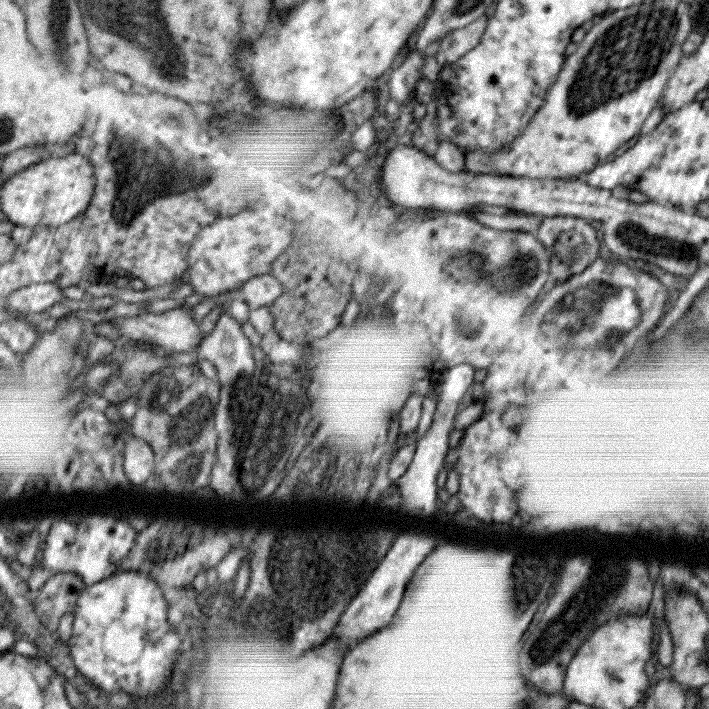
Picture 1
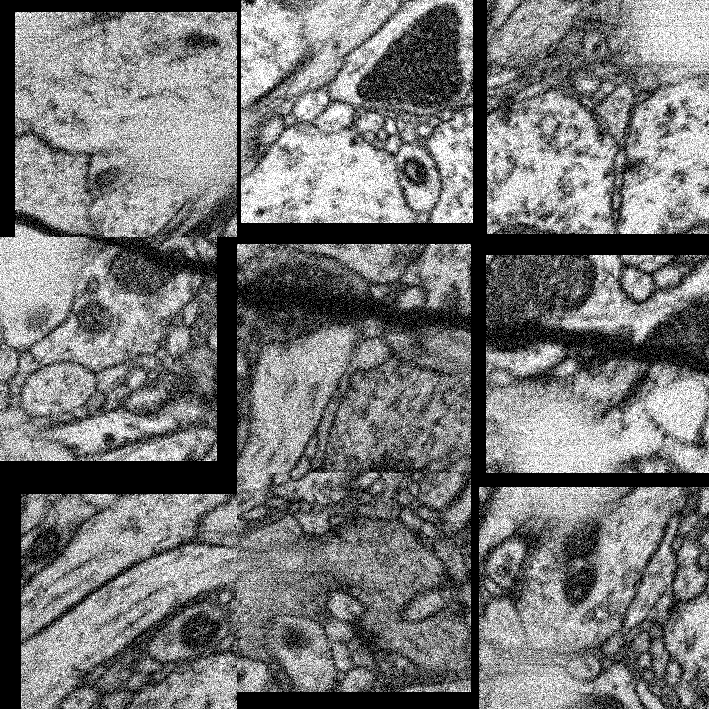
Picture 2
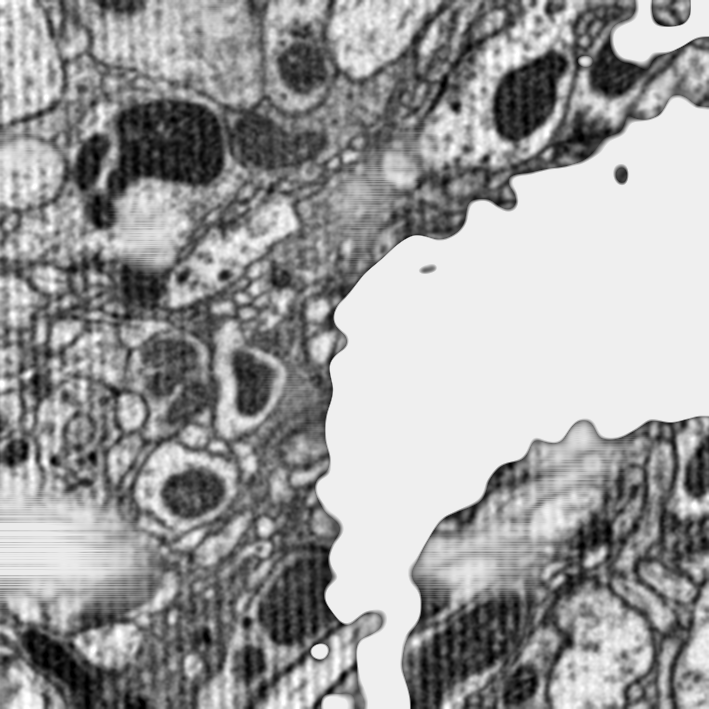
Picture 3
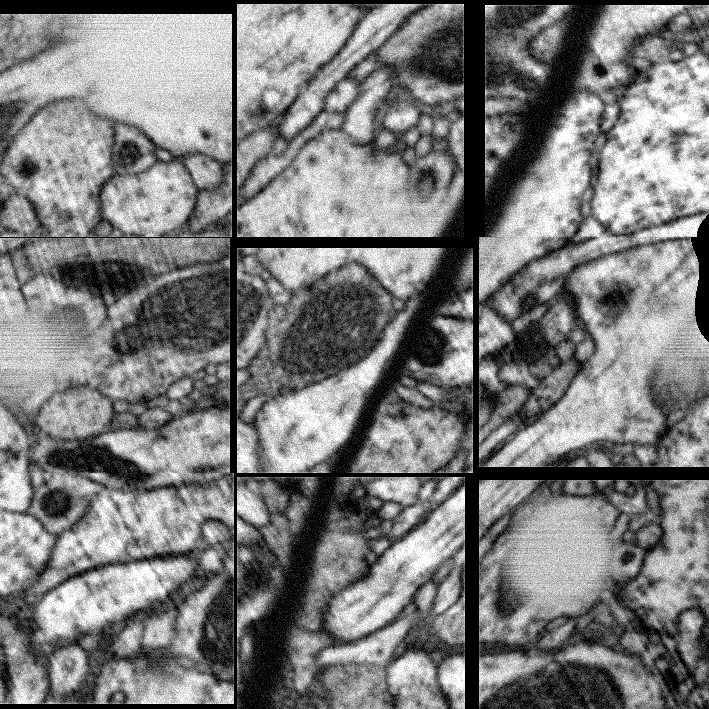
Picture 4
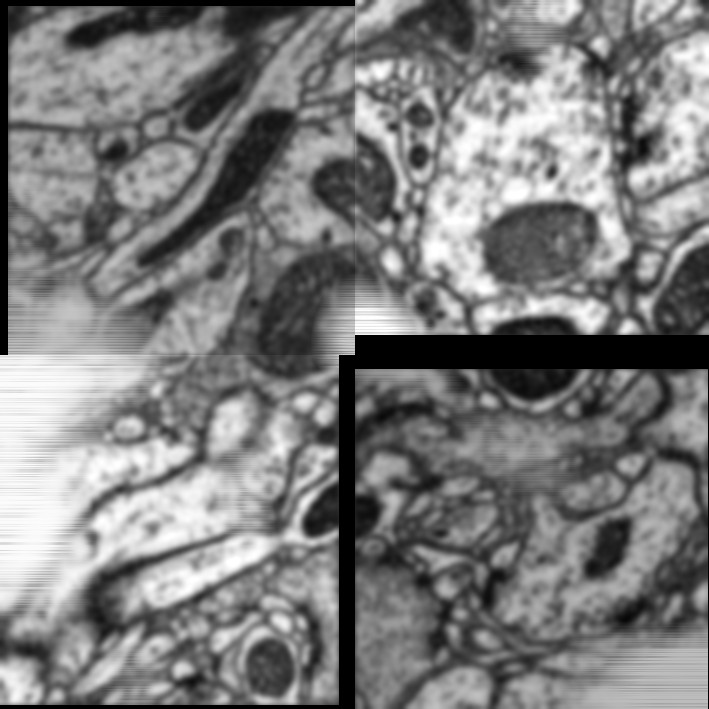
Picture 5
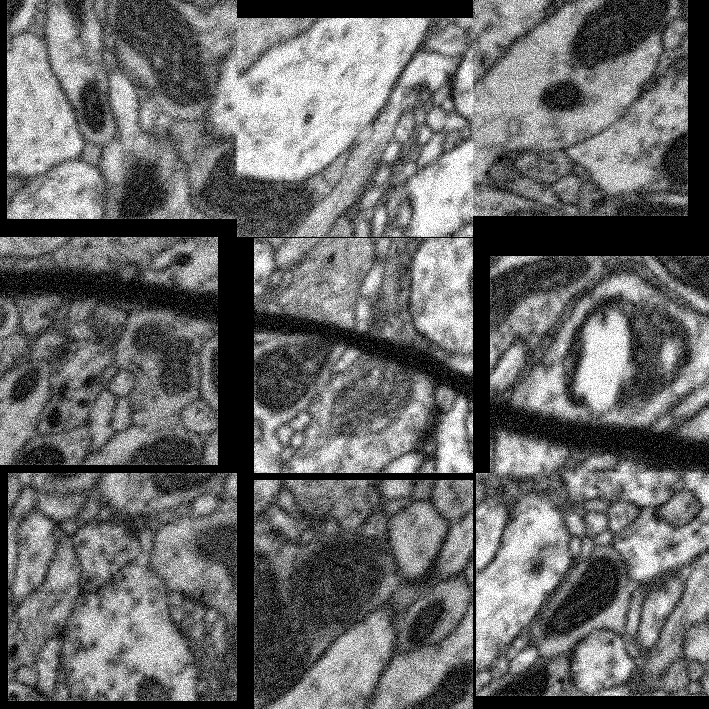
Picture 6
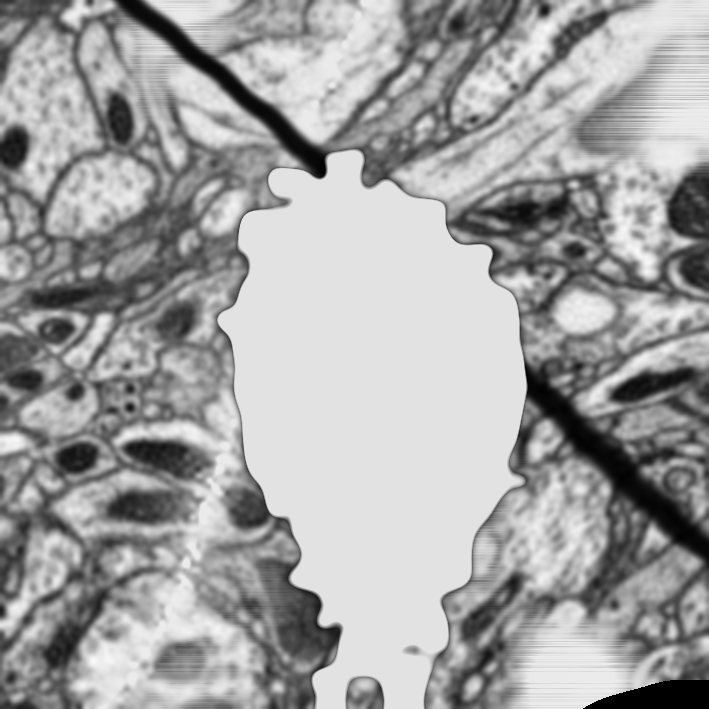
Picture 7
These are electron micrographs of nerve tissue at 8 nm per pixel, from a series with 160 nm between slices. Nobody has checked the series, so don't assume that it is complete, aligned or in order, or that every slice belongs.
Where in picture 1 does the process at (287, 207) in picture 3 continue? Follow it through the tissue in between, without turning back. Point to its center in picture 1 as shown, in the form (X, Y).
(225, 253)

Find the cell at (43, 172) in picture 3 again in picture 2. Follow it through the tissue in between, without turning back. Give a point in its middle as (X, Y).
(144, 206)

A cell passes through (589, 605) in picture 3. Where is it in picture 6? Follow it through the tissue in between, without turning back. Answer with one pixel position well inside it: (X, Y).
(599, 661)

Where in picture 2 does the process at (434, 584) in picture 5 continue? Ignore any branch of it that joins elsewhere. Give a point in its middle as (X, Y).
(501, 569)

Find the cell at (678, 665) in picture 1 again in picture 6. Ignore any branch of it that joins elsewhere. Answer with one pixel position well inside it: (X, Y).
(700, 642)

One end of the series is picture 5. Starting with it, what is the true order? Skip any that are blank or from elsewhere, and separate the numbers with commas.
5, 2, 4, 7, 6, 1, 3

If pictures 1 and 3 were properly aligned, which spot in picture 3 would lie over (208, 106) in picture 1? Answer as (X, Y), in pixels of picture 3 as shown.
(220, 102)

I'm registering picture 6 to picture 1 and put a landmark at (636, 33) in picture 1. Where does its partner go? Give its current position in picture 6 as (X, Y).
(618, 15)

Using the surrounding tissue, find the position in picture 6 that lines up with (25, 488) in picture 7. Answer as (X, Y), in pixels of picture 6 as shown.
(13, 497)

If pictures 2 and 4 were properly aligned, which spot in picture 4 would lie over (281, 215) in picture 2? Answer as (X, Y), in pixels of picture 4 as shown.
(324, 255)

